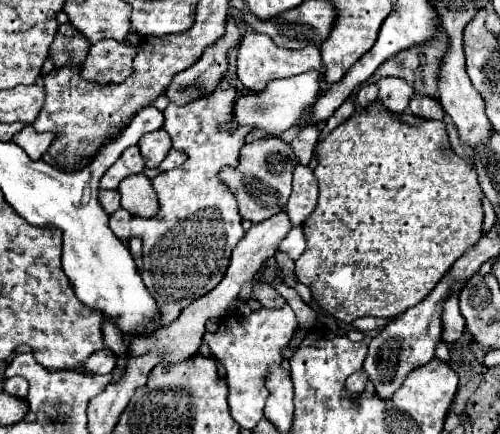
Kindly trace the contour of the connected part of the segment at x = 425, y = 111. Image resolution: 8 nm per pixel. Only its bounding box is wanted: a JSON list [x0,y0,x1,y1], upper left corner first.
[408,95,444,121]

